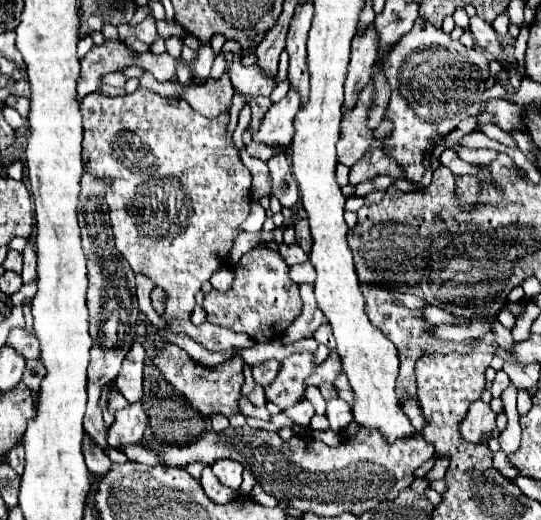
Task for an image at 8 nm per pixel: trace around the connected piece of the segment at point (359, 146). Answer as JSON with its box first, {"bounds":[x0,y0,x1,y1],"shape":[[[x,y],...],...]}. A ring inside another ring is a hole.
{"bounds":[338,79,374,167],"shape":[[[370,79],[366,87],[360,91],[358,101],[352,109],[344,111],[342,115],[342,139],[338,141],[338,161],[342,165],[352,167],[362,155],[368,151],[370,143],[374,141],[374,129],[368,129],[370,111],[374,107],[374,81]]]}

